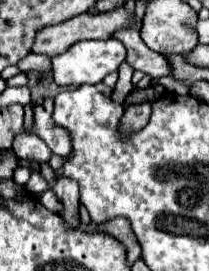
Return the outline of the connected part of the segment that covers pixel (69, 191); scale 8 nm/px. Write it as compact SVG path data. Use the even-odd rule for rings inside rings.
M57 177L51 189L59 195L59 201L65 205L65 209L61 211L61 217L63 217L69 225L77 227L77 225L79 225L79 221L77 221L79 189L77 189L75 179L69 179L69 177Z

